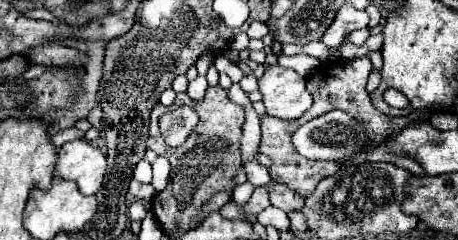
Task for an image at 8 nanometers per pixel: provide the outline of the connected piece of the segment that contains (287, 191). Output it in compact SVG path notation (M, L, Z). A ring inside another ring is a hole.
M275 184L273 190L269 190L269 200L273 206L281 208L283 212L301 210L305 204L305 196L293 192L289 186L283 186L283 184Z

